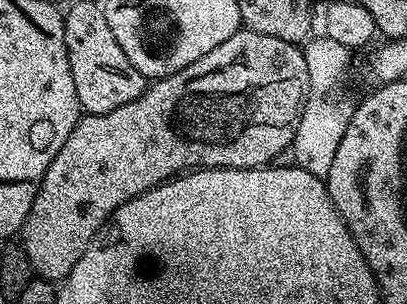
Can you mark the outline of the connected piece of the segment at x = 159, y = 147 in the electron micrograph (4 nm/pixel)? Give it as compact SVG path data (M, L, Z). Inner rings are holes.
M240 29L224 44L212 48L208 56L200 56L188 68L184 68L175 74L169 74L167 78L159 78L147 85L146 91L136 100L128 104L120 104L120 108L112 108L112 112L103 114L86 114L78 119L76 128L64 140L64 148L56 152L52 164L48 164L48 172L44 172L38 188L38 195L34 198L32 208L28 212L26 222L20 231L20 244L30 261L31 271L37 277L46 279L47 282L61 283L76 268L76 260L84 256L84 248L96 237L102 229L107 218L114 213L117 206L123 206L128 200L140 196L145 190L151 190L153 186L160 186L163 182L169 182L171 178L189 172L195 168L229 168L232 170L253 170L259 166L271 165L282 153L291 149L296 128L300 124L300 116L306 110L306 102L310 99L310 81L308 80L308 64L303 47L296 42L280 40L276 36L264 36L260 32L252 32L248 29Z

